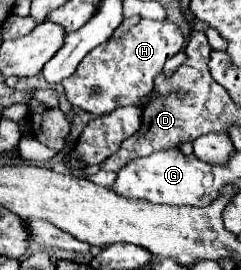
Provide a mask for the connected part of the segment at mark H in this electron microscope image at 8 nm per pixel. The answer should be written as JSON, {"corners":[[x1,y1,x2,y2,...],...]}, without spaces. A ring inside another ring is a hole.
{"corners":[[141,18,121,38,107,40,105,44,93,48,79,62,75,74,61,82,65,96,73,106,79,106,97,116,109,114,119,106,135,104,139,98,143,98,143,94,153,90,155,76,163,70,166,60,182,49,184,43,184,34,169,20,155,22]]}

